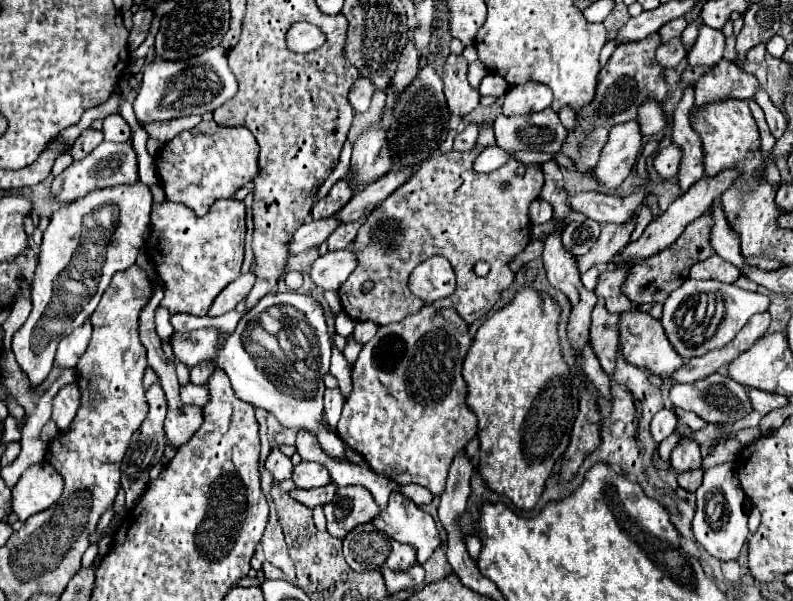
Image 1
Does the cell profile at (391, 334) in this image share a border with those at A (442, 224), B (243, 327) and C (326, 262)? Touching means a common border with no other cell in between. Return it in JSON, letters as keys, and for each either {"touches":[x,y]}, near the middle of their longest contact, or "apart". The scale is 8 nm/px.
{"A":{"touches":[404,317]},"B":{"touches":[339,438]},"C":"apart"}

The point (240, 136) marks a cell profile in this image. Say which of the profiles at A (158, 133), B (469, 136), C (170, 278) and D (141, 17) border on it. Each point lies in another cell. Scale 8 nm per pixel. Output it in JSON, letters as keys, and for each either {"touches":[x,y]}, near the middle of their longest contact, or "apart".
{"A":{"touches":[183,130]},"B":"apart","C":{"touches":[193,210]},"D":"apart"}

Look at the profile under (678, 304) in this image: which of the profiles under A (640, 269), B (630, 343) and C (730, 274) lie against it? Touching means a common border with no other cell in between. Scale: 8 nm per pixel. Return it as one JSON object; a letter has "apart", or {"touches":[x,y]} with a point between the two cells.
{"A":{"touches":[675,289]},"B":{"touches":[669,341]},"C":{"touches":[711,279]}}

